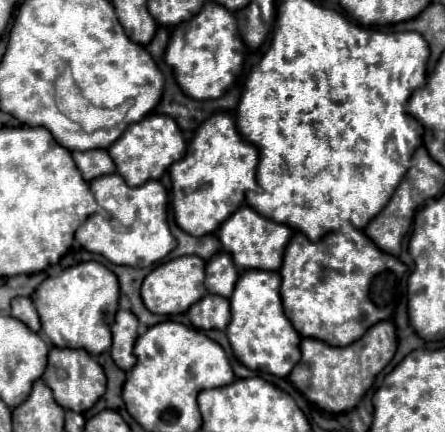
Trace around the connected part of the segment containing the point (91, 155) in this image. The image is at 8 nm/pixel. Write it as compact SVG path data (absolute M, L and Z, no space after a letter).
M86 150L86 152L72 152L74 156L74 162L78 166L78 170L82 172L82 178L86 182L98 178L98 176L104 176L104 174L110 174L110 172L116 172L116 166L114 162L110 160L108 152L106 150Z

